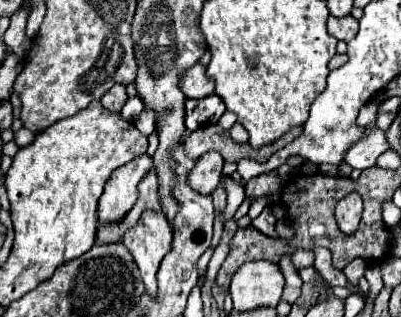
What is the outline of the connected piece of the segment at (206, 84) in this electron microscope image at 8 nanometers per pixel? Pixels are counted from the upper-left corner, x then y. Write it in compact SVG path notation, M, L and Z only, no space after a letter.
M199 62L181 74L179 84L181 84L179 86L181 92L187 98L205 98L205 96L213 94L213 80L209 80L205 76L205 66L201 66Z

